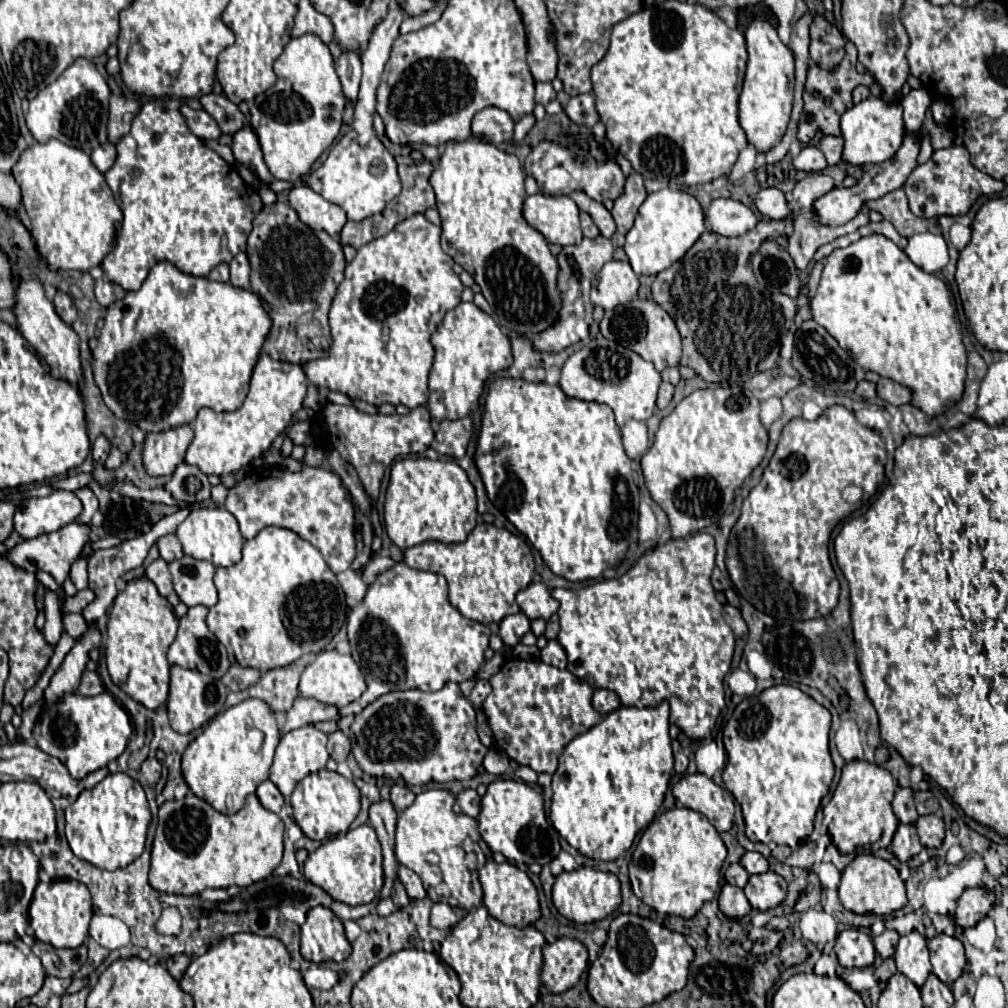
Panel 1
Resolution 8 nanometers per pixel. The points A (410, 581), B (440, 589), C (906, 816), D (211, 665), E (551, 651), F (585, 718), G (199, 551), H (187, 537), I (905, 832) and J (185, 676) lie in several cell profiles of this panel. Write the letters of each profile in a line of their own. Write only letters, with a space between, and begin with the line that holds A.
A B
C
D
E
F
G H
I
J

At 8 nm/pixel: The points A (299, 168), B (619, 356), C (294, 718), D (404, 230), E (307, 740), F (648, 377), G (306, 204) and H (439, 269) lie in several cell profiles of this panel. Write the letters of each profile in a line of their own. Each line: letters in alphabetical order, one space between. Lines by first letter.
A
B F
C
D H
E
G

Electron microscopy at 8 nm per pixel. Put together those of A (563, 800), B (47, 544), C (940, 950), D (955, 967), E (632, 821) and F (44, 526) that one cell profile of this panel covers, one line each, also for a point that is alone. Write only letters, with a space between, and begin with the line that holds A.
A E
B
C D
F

